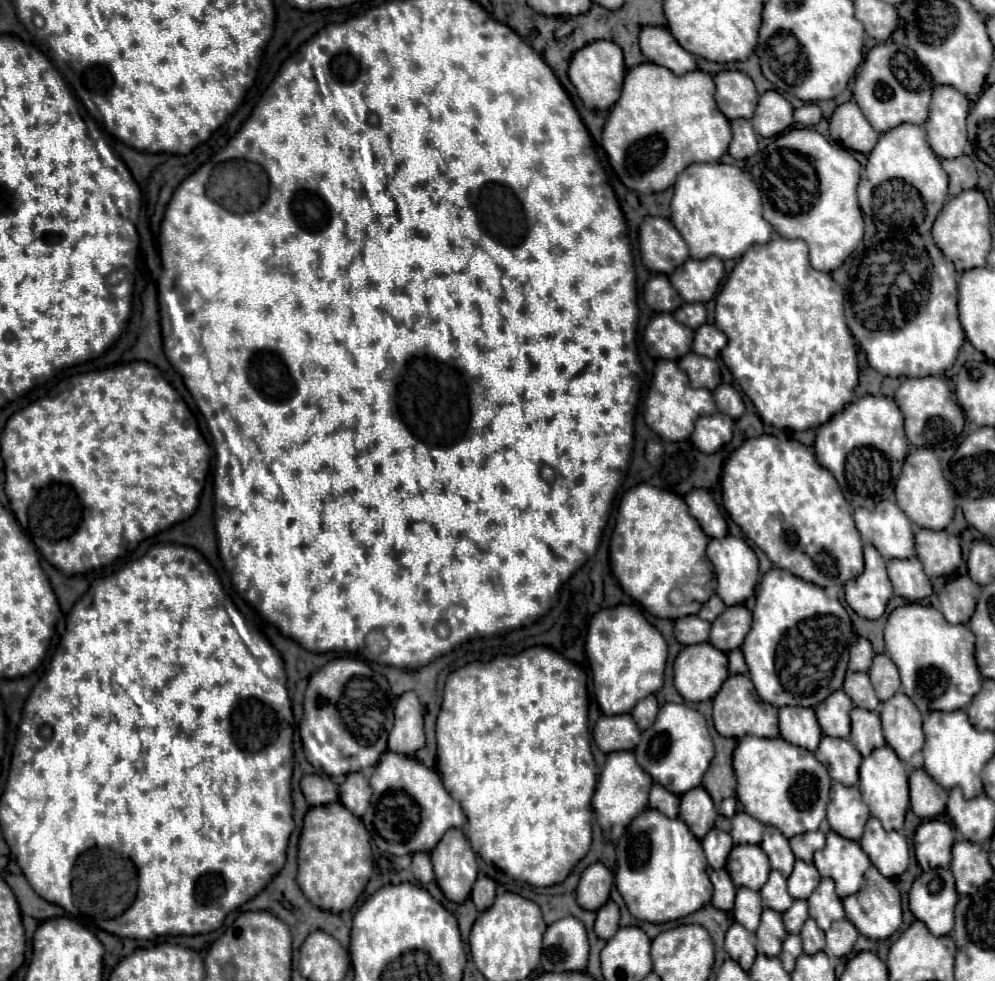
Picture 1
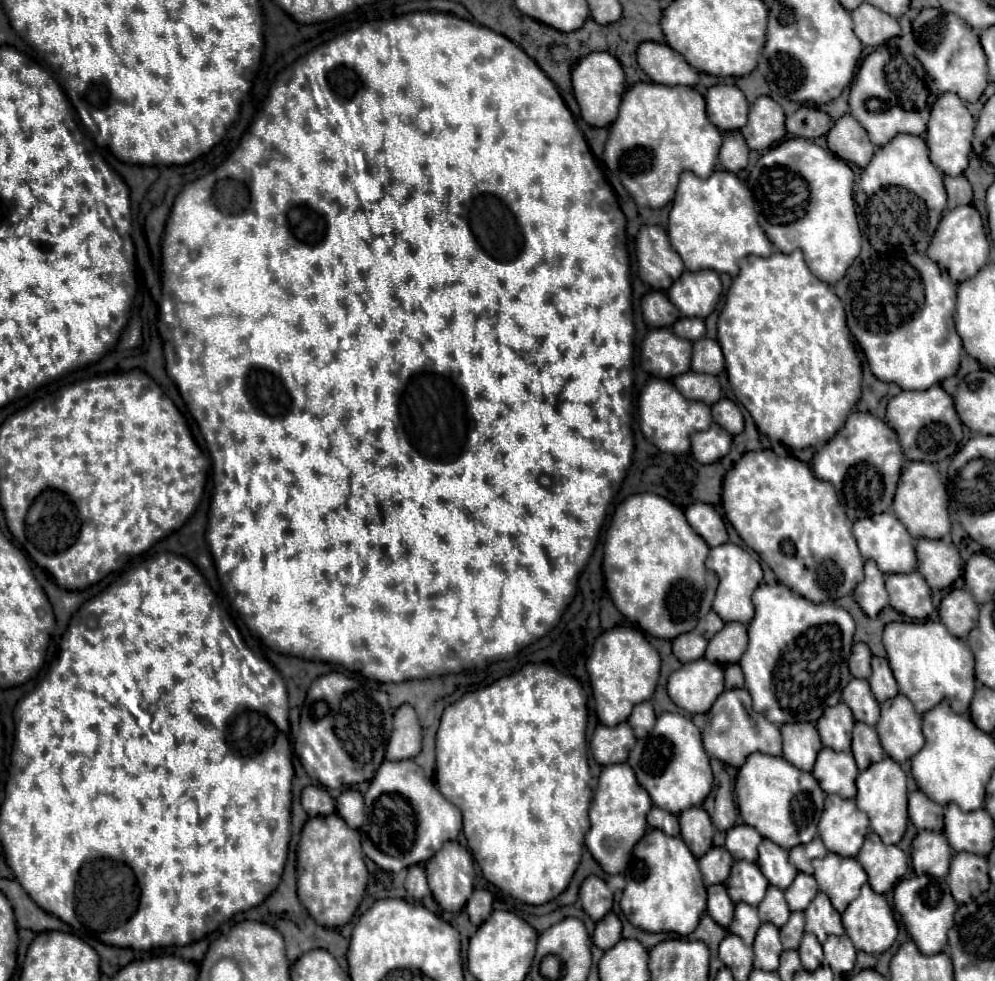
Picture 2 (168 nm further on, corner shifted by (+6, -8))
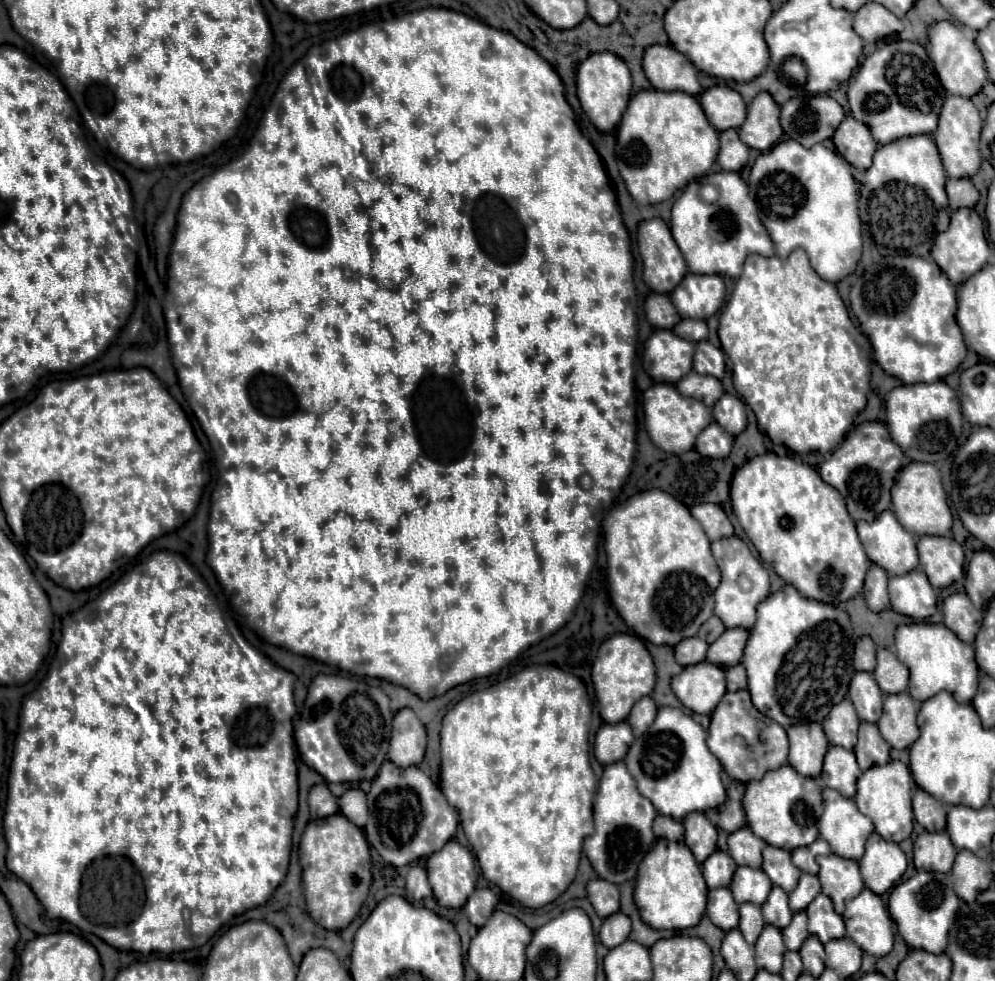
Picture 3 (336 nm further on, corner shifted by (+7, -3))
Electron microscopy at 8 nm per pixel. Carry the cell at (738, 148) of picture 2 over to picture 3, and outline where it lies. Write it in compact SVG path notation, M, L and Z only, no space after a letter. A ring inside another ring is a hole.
M727 129L719 133L721 151L717 163L723 171L741 171L749 159L749 147L739 139L735 129Z

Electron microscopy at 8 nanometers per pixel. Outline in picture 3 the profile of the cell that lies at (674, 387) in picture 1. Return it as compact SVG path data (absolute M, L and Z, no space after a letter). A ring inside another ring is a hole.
M657 383L649 387L643 393L643 409L645 409L645 427L653 445L667 453L677 455L689 451L695 445L699 431L703 431L703 427L707 427L707 423L713 421L711 409L707 405L699 403L697 399L687 399L679 395L675 385L669 383Z

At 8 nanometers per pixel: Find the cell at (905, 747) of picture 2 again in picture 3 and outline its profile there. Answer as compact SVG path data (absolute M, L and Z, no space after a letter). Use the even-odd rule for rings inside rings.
M907 691L887 695L883 715L877 723L881 737L893 749L907 749L919 737L919 727L915 723L917 703Z

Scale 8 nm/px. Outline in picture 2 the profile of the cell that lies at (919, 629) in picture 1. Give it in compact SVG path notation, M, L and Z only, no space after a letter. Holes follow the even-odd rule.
M926 620L926 622L890 622L884 628L882 642L886 648L890 668L896 676L898 690L900 690L900 694L910 698L910 702L914 704L918 714L924 714L924 712L936 708L936 704L940 704L942 700L948 700L950 708L958 714L968 712L972 696L974 696L974 686L976 686L974 656L972 656L972 650L968 648L968 644L964 640L948 634L948 630L944 628L942 622L932 622L932 620Z

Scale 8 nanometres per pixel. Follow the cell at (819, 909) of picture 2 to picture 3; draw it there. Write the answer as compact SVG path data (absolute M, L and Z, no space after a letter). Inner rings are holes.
M819 893L805 913L809 917L809 933L817 935L821 943L845 937L845 923L841 915L835 913L833 903L827 895Z

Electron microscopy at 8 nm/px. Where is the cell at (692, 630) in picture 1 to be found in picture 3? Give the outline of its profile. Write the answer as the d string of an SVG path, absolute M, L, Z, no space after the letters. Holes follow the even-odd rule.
M691 637L691 639L683 639L683 643L679 643L675 647L675 657L677 663L683 667L689 667L691 663L701 663L707 657L707 643L699 637Z

